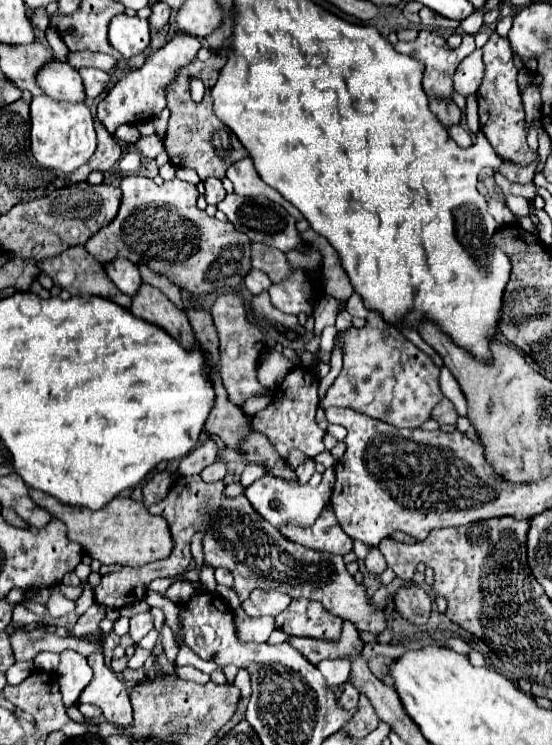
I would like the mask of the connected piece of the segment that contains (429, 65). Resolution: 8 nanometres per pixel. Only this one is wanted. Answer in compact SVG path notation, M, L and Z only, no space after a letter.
M420 31L414 41L398 41L394 45L398 53L410 55L416 61L424 63L424 77L422 87L426 93L436 93L440 97L450 97L452 93L452 75L458 67L458 63L470 55L474 45L474 35L464 35L462 45L456 49L450 49L446 39L432 31Z

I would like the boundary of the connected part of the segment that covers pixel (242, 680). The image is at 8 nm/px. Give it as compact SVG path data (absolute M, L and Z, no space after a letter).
M238 671L238 675L236 675L234 683L236 683L236 687L240 687L242 697L244 697L244 699L248 699L248 697L250 697L250 693L252 693L252 687L250 687L250 675L248 675L248 671Z

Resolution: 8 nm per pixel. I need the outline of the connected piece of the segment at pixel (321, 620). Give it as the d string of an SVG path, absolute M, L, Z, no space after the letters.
M294 599L290 607L276 617L276 629L296 637L338 641L342 633L342 619L328 613L322 603Z

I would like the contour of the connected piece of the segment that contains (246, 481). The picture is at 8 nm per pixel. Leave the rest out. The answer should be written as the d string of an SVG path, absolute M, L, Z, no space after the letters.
M247 464L240 479L240 484L246 489L249 485L251 485L256 479L267 475L268 472L264 467L260 467L258 465L250 465Z

